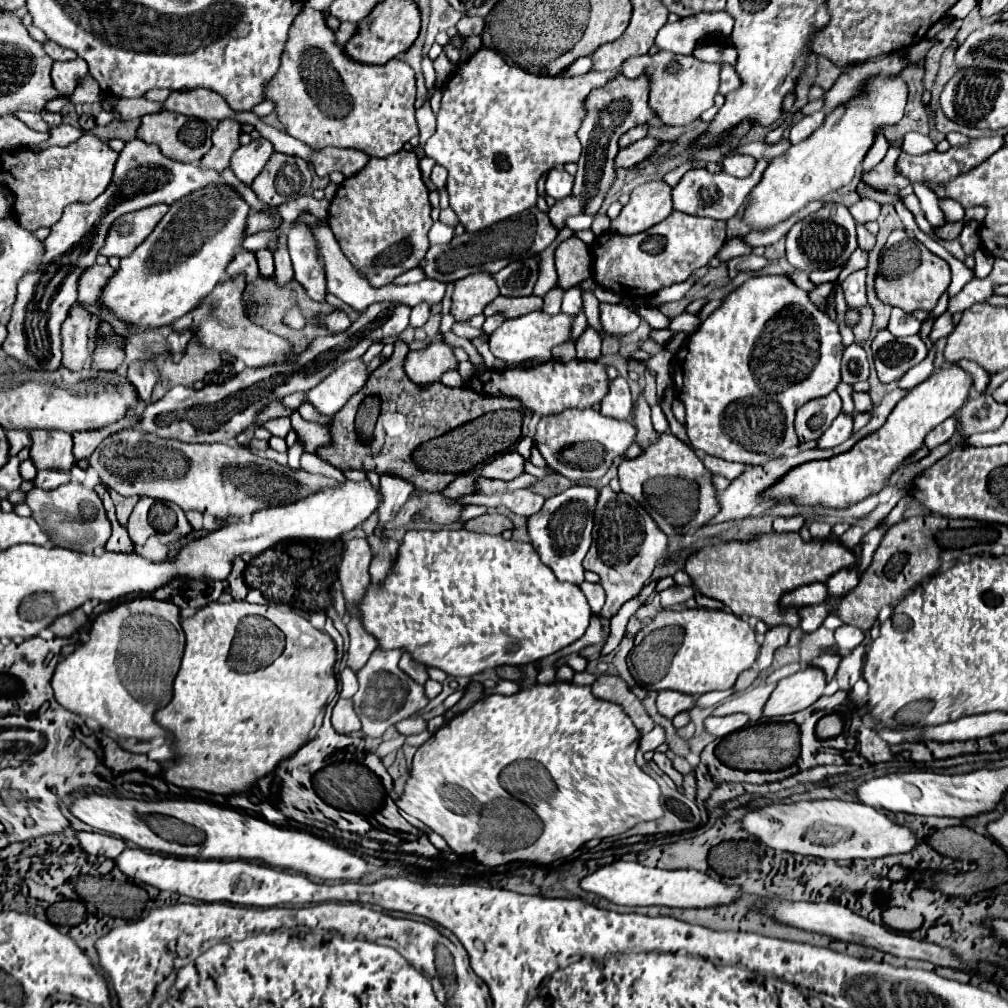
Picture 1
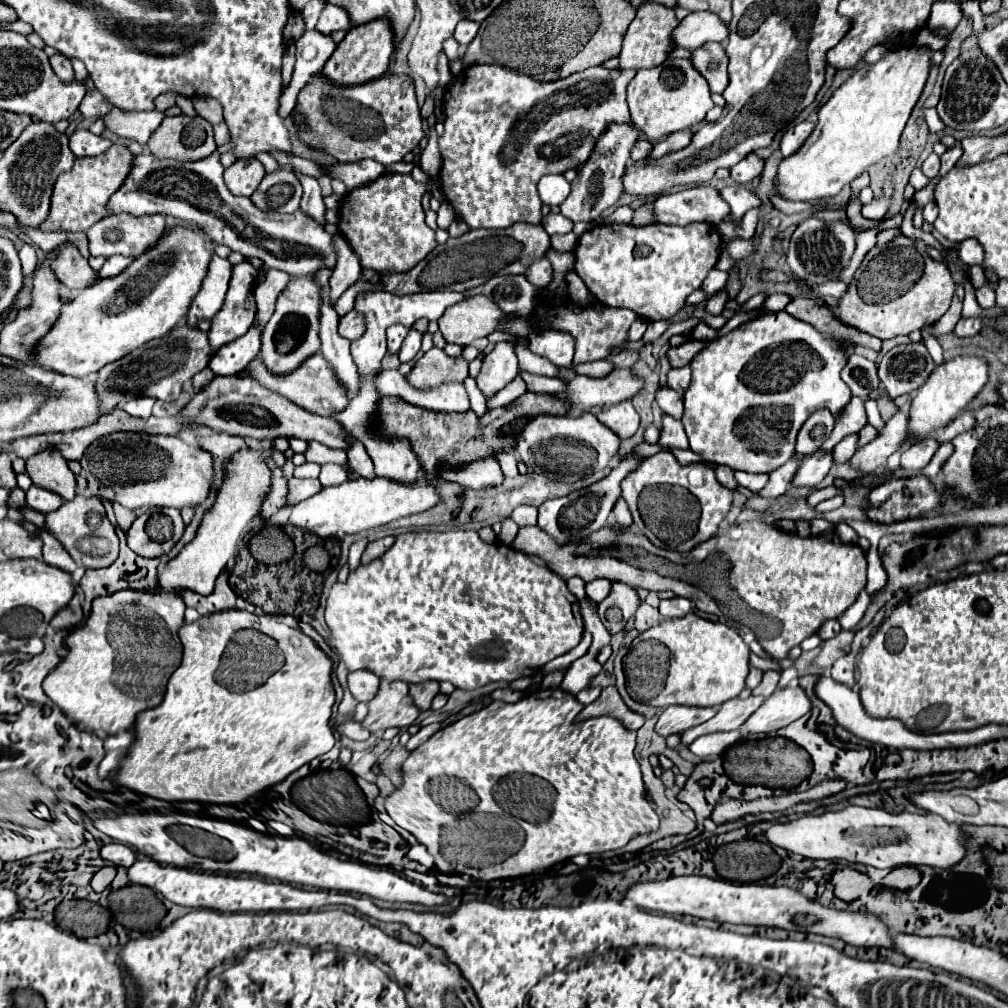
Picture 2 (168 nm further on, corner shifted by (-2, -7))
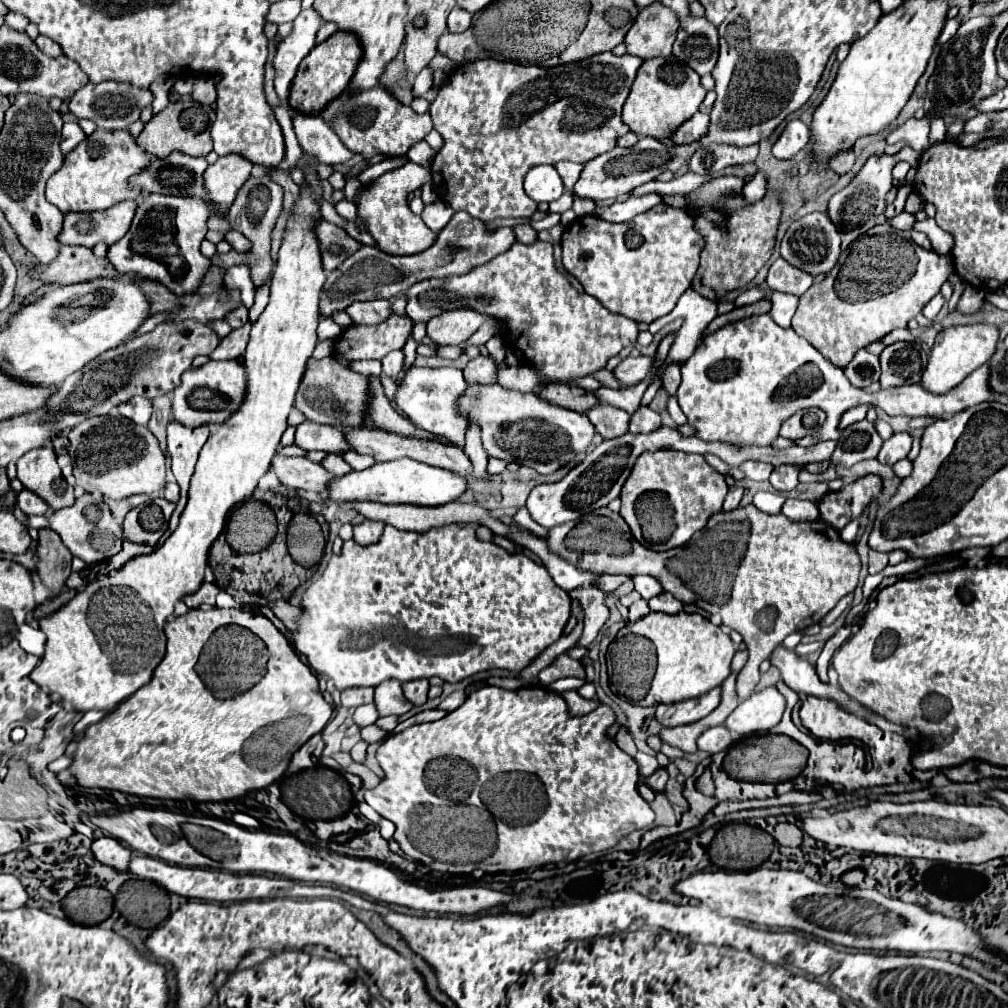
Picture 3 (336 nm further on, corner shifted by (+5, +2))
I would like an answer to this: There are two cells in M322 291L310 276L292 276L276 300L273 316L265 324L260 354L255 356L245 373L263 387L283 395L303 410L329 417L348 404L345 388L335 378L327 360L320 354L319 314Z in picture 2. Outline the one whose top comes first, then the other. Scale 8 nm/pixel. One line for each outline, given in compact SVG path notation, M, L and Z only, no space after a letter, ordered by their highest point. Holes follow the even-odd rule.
M292 276L276 300L273 316L265 324L260 344L260 359L271 374L291 374L307 357L320 352L319 314L322 291L310 276Z
M320 352L311 355L301 363L291 374L277 375L271 374L266 366L264 366L260 356L255 356L249 366L246 367L245 373L255 378L263 387L283 395L289 401L293 401L295 405L299 405L303 410L307 410L315 415L329 417L335 412L342 411L348 404L345 388L342 387L338 379L335 378L333 370L331 369L327 360L320 354Z

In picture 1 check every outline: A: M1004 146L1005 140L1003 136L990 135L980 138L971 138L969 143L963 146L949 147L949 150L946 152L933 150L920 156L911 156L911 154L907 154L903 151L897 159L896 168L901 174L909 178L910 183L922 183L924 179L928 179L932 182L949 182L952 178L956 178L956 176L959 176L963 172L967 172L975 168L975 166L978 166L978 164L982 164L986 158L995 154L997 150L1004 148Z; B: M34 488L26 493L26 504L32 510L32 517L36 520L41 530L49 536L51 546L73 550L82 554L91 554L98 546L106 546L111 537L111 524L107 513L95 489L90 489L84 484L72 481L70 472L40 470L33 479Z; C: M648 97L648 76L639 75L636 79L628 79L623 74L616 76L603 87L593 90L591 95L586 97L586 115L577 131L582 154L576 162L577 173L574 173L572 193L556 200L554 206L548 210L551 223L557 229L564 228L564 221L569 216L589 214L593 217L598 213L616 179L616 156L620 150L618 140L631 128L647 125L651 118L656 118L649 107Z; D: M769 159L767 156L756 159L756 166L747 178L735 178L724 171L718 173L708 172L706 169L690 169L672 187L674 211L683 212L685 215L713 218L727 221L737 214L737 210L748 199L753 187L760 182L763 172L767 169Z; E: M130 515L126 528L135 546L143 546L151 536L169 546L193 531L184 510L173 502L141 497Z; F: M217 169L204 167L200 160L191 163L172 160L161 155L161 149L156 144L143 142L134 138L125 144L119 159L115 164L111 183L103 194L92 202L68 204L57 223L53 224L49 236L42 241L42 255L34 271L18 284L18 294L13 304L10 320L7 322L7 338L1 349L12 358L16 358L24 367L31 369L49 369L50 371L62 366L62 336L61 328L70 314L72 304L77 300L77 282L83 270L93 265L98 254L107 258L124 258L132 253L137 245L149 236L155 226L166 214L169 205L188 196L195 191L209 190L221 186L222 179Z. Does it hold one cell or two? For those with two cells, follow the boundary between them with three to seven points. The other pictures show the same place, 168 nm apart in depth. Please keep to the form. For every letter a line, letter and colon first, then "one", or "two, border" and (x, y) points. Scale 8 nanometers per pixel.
A: one
B: two, border (71, 481), (53, 490), (41, 490), (34, 487)
C: one
D: one
E: one
F: two, border (168, 205), (164, 202), (154, 203), (122, 214), (108, 228), (99, 253)

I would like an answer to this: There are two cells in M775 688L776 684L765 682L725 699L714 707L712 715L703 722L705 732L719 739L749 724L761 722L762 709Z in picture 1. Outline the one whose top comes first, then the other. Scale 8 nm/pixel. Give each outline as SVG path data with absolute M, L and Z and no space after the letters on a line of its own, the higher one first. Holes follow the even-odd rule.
M766 682L755 686L752 685L748 690L736 693L716 705L711 714L720 717L742 713L750 718L750 724L761 722L762 709L775 688L776 684Z
M742 713L720 717L711 715L703 722L703 728L707 734L719 739L732 734L732 732L737 732L749 724L750 718Z

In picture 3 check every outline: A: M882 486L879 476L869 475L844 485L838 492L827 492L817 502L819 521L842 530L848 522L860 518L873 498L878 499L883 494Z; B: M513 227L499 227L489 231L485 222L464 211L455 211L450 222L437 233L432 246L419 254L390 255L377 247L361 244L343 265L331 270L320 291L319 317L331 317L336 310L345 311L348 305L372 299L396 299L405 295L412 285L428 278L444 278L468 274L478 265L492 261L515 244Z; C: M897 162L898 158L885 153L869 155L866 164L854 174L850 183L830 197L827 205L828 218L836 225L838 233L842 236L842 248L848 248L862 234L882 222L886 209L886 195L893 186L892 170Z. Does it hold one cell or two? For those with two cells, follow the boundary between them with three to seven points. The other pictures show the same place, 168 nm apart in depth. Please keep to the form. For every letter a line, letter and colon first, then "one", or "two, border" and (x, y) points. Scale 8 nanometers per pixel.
A: one
B: one
C: one

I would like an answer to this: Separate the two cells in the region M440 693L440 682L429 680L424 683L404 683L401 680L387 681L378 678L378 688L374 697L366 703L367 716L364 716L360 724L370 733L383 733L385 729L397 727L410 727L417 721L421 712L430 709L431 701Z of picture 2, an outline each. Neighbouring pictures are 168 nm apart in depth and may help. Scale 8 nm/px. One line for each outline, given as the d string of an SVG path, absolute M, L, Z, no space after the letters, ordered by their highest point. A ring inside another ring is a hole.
M378 678L377 692L366 705L367 716L360 724L370 733L383 733L393 727L410 727L421 715L421 710L409 696L408 683L401 680Z
M429 680L424 683L408 684L408 693L421 712L428 711L431 701L440 693L440 682Z

